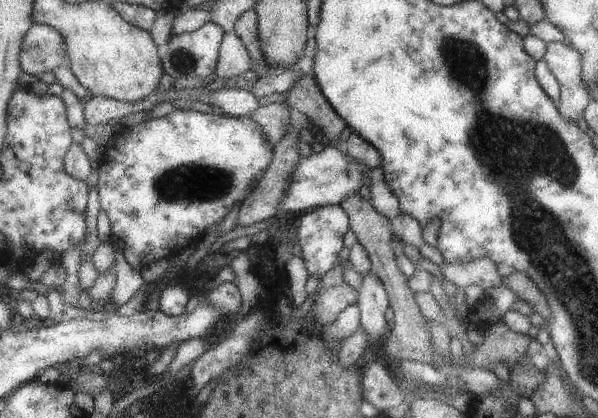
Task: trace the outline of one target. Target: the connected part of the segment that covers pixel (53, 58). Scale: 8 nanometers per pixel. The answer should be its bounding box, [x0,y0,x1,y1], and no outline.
[18,23,69,79]

